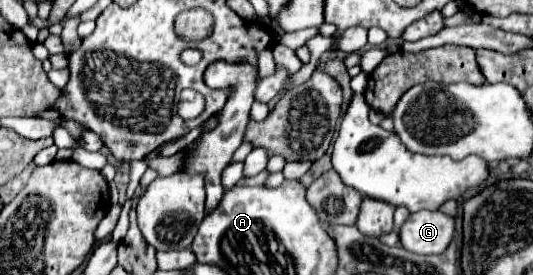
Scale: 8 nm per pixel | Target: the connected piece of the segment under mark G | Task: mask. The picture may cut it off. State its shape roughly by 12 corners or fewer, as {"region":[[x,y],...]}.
{"region":[[420,210],[400,228],[414,254],[444,254],[456,234],[454,218]]}

